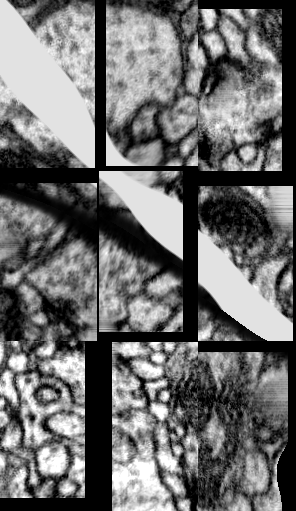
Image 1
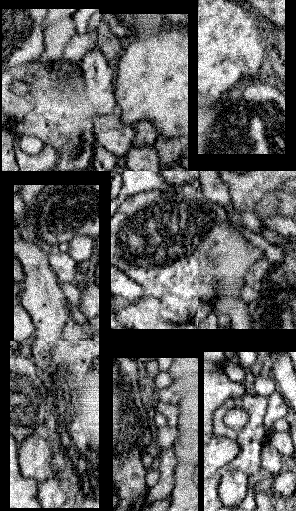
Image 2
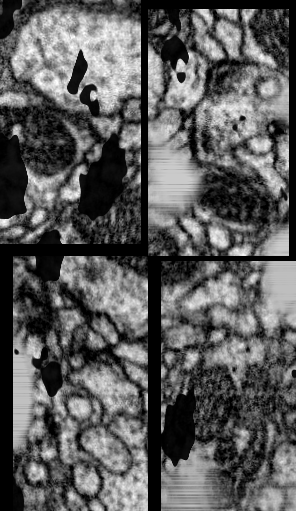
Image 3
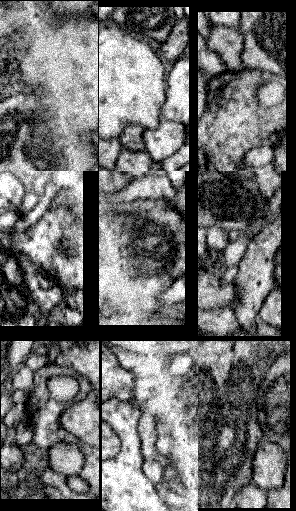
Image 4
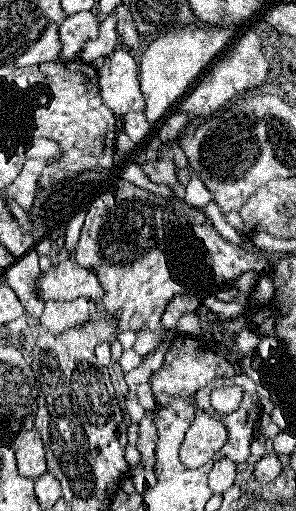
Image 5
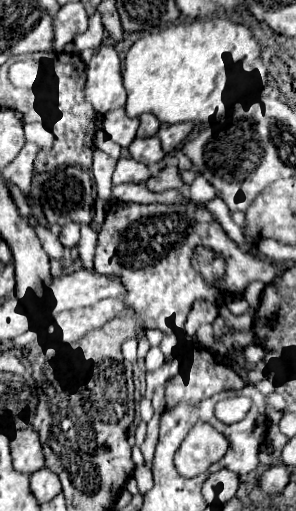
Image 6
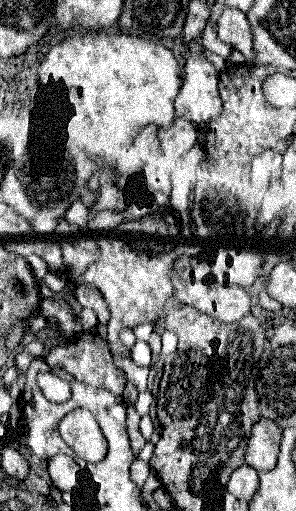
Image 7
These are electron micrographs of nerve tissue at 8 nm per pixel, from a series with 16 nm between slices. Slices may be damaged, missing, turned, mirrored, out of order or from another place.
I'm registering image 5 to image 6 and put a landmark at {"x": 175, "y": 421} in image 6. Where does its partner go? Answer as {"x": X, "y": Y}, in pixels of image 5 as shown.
{"x": 173, "y": 415}

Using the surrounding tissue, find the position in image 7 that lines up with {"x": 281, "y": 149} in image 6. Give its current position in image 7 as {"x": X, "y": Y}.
{"x": 0, "y": 171}

